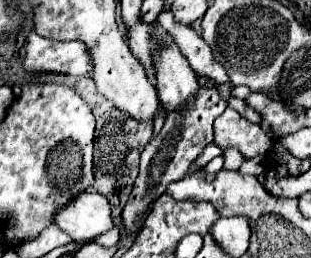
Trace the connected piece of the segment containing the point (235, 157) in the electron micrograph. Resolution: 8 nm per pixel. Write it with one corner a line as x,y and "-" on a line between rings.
227,147
223,151
223,155
225,155
225,165
223,167
227,167
227,169
239,169
245,161
245,155
235,147

